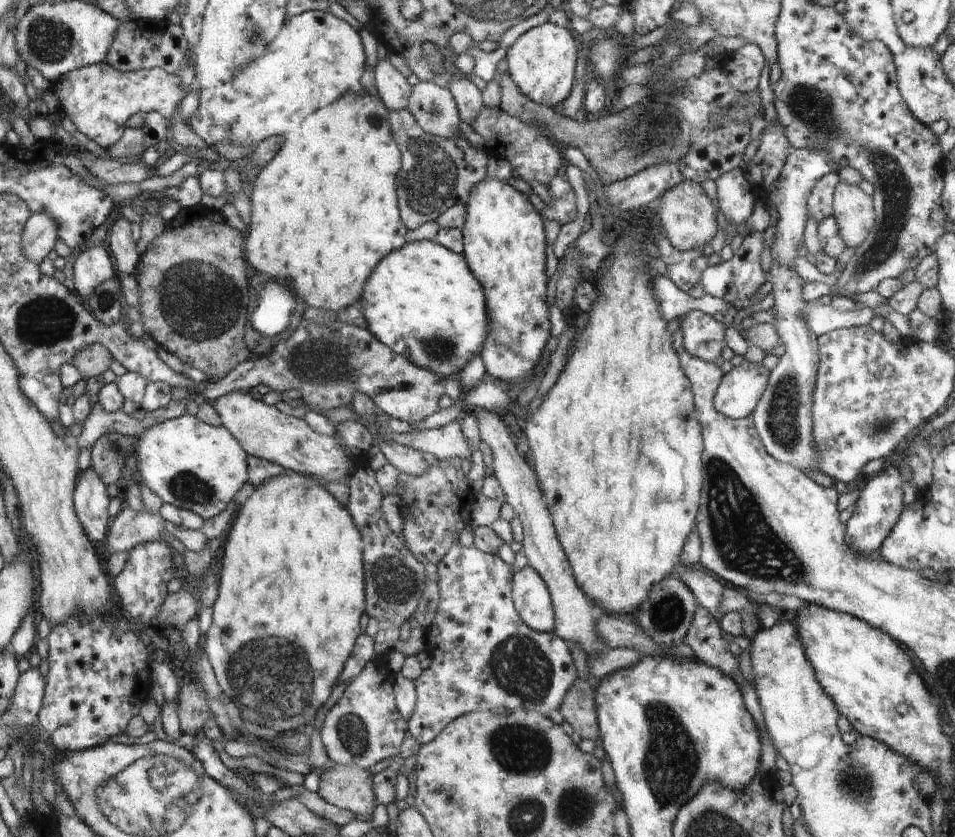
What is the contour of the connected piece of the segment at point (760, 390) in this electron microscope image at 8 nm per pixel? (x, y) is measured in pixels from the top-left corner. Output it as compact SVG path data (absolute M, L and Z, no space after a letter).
M744 359L722 378L714 396L714 408L727 418L751 416L768 386L769 376L770 370L761 363Z

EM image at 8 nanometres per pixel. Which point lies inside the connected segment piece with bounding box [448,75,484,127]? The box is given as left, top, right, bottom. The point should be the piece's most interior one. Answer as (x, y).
(468, 99)

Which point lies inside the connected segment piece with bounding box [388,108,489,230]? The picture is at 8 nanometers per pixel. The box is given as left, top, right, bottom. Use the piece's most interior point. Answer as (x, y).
(437, 173)

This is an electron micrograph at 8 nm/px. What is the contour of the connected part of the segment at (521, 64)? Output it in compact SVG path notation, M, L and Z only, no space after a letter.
M546 22L531 28L508 46L505 56L507 72L524 96L552 109L569 98L575 86L576 63L581 52L580 43L575 37L567 28Z

